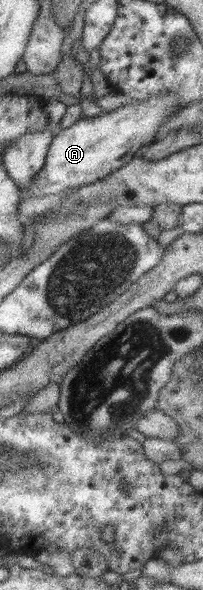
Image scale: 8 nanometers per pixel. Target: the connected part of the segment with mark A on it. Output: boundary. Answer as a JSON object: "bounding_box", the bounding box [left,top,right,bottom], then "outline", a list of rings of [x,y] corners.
{"bounding_box":[18,96,184,199],"outline":[[[152,96],[152,98],[148,98],[148,100],[144,102],[136,102],[134,101],[134,105],[128,105],[126,107],[122,107],[117,110],[112,110],[110,113],[100,113],[98,116],[94,116],[93,118],[80,118],[72,125],[67,128],[61,129],[57,135],[52,138],[52,141],[49,142],[49,148],[47,149],[43,164],[41,168],[38,170],[38,173],[35,173],[35,176],[31,179],[31,182],[26,187],[18,187],[19,188],[19,197],[21,199],[28,199],[28,197],[42,197],[42,195],[54,195],[56,193],[60,193],[60,191],[64,191],[64,189],[70,188],[79,188],[83,185],[88,185],[93,181],[98,181],[103,177],[106,177],[109,173],[116,171],[118,168],[121,168],[127,161],[130,161],[134,158],[134,153],[140,149],[141,145],[148,145],[148,143],[152,143],[152,139],[155,136],[155,133],[158,131],[159,125],[163,122],[163,119],[172,112],[175,112],[178,108],[182,108],[184,106],[178,106],[176,104],[176,100],[172,98],[172,96]]]}

